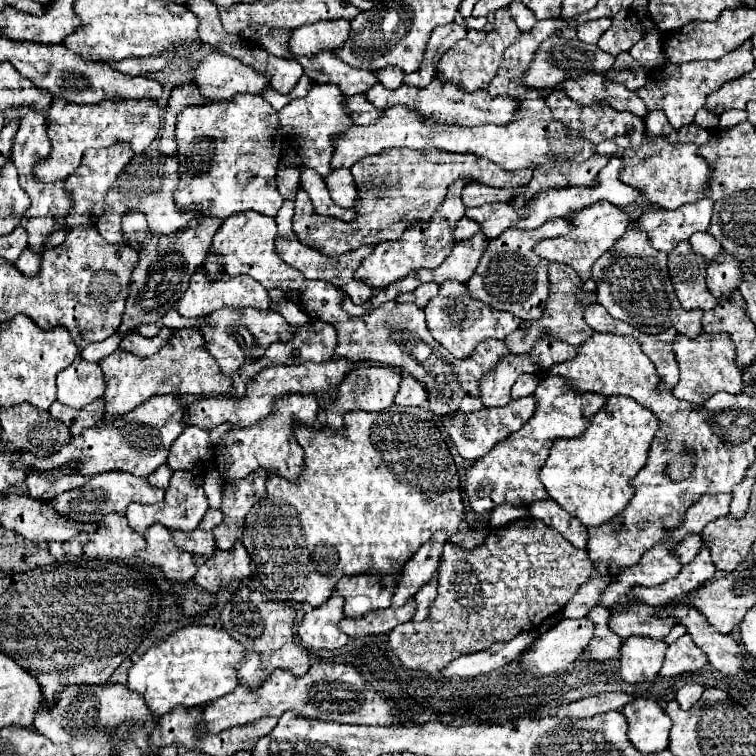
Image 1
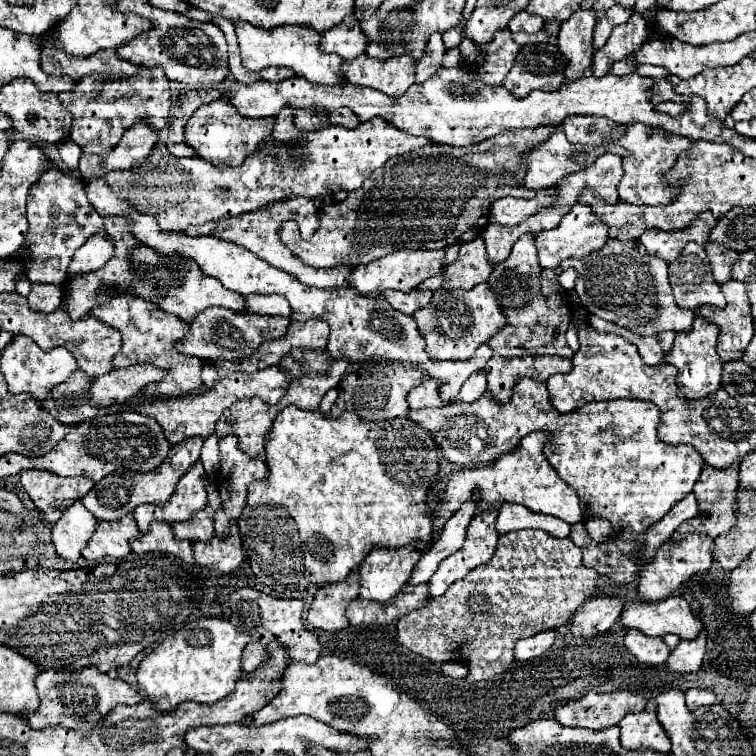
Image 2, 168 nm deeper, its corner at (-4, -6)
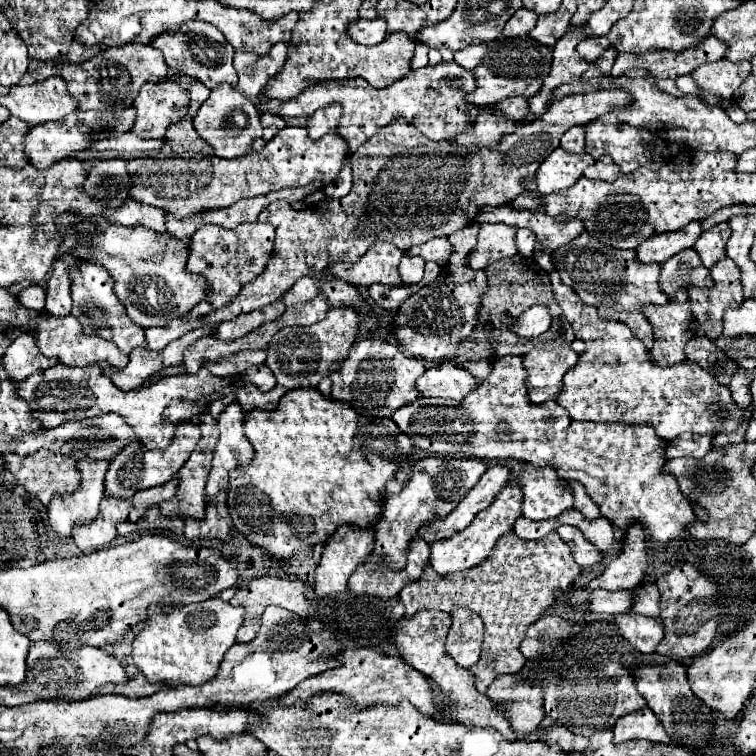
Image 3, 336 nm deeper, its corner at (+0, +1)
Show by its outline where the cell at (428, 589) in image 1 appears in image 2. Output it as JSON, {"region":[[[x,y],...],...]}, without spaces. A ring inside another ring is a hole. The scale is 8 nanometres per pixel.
{"region":[[[483,510],[481,514],[477,514],[469,528],[467,528],[467,536],[465,536],[465,544],[459,552],[455,552],[453,556],[447,556],[437,572],[431,576],[429,580],[429,598],[439,598],[445,594],[445,590],[459,578],[465,578],[465,574],[469,570],[473,570],[475,566],[485,564],[495,548],[497,548],[497,530],[495,530],[495,518],[497,518],[497,510]]]}

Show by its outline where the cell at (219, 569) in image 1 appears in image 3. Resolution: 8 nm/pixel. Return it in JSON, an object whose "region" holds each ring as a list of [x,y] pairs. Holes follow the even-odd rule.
{"region":[[[219,493],[215,501],[207,501],[205,517],[201,521],[193,521],[193,517],[185,517],[185,537],[187,539],[221,539],[229,541],[229,509],[227,509],[227,493]]]}

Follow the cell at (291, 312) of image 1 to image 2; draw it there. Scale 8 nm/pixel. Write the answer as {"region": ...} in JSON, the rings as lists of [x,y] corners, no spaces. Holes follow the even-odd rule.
{"region":[[[261,294],[247,296],[245,312],[255,312],[261,316],[285,316],[291,320],[289,302],[283,296],[261,296]]]}

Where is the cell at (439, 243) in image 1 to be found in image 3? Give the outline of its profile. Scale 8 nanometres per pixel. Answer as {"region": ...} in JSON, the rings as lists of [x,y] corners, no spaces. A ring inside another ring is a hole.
{"region":[[[375,243],[369,247],[365,257],[357,263],[333,263],[329,271],[333,277],[347,281],[355,287],[369,287],[373,283],[399,287],[401,277],[397,265],[405,253],[397,249],[393,243]]]}

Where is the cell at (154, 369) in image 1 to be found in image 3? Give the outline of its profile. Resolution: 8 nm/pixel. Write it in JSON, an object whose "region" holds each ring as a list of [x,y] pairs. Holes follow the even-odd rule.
{"region":[[[83,261],[77,269],[69,271],[69,277],[71,277],[71,297],[73,297],[71,315],[77,317],[77,321],[81,321],[83,329],[89,327],[89,335],[97,335],[101,339],[113,341],[123,353],[131,353],[131,349],[135,347],[145,347],[143,329],[127,317],[125,307],[115,297],[113,279],[101,265]]]}

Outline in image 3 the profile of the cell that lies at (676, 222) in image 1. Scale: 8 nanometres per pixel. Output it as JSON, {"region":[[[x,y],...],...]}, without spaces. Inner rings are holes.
{"region":[[[693,221],[693,225],[689,225],[687,229],[681,229],[677,233],[661,233],[661,235],[653,235],[649,239],[645,239],[635,251],[637,251],[637,259],[645,265],[649,263],[663,263],[669,257],[673,257],[675,253],[679,253],[681,249],[689,249],[697,237],[701,235],[701,223]]]}

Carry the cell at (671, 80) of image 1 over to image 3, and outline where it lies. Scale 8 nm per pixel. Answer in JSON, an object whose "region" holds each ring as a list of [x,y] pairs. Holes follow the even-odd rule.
{"region":[[[721,59],[709,65],[701,65],[691,73],[695,83],[705,89],[703,99],[711,105],[719,105],[719,99],[733,97],[739,85],[749,77],[751,63],[731,63],[729,59]]]}

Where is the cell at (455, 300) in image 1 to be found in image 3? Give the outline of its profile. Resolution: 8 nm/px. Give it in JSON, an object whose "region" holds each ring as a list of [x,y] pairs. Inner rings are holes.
{"region":[[[473,223],[467,229],[453,233],[449,237],[449,243],[453,247],[449,267],[443,269],[433,283],[421,287],[413,297],[409,297],[393,315],[391,335],[409,353],[409,357],[433,363],[443,363],[443,359],[451,361],[449,355],[457,351],[457,345],[465,337],[469,337],[471,329],[475,327],[481,293],[487,289],[485,273],[467,267],[467,255],[477,245],[477,231],[479,225]]]}

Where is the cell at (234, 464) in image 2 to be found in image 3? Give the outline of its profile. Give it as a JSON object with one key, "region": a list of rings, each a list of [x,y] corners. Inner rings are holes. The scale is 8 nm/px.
{"region":[[[237,401],[229,403],[217,417],[217,423],[219,423],[219,441],[217,441],[217,447],[213,451],[213,467],[211,467],[211,473],[209,473],[209,481],[207,481],[207,497],[217,497],[219,491],[223,491],[227,485],[229,485],[229,469],[235,469],[239,465],[247,465],[251,463],[253,459],[253,449],[251,449],[251,443],[247,441],[247,437],[243,435],[243,409]]]}

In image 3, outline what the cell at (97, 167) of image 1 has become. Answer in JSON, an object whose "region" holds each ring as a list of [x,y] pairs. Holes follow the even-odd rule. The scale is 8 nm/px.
{"region":[[[171,75],[161,85],[147,83],[135,97],[133,107],[137,109],[137,121],[131,131],[143,139],[159,139],[173,123],[187,115],[189,93]]]}

